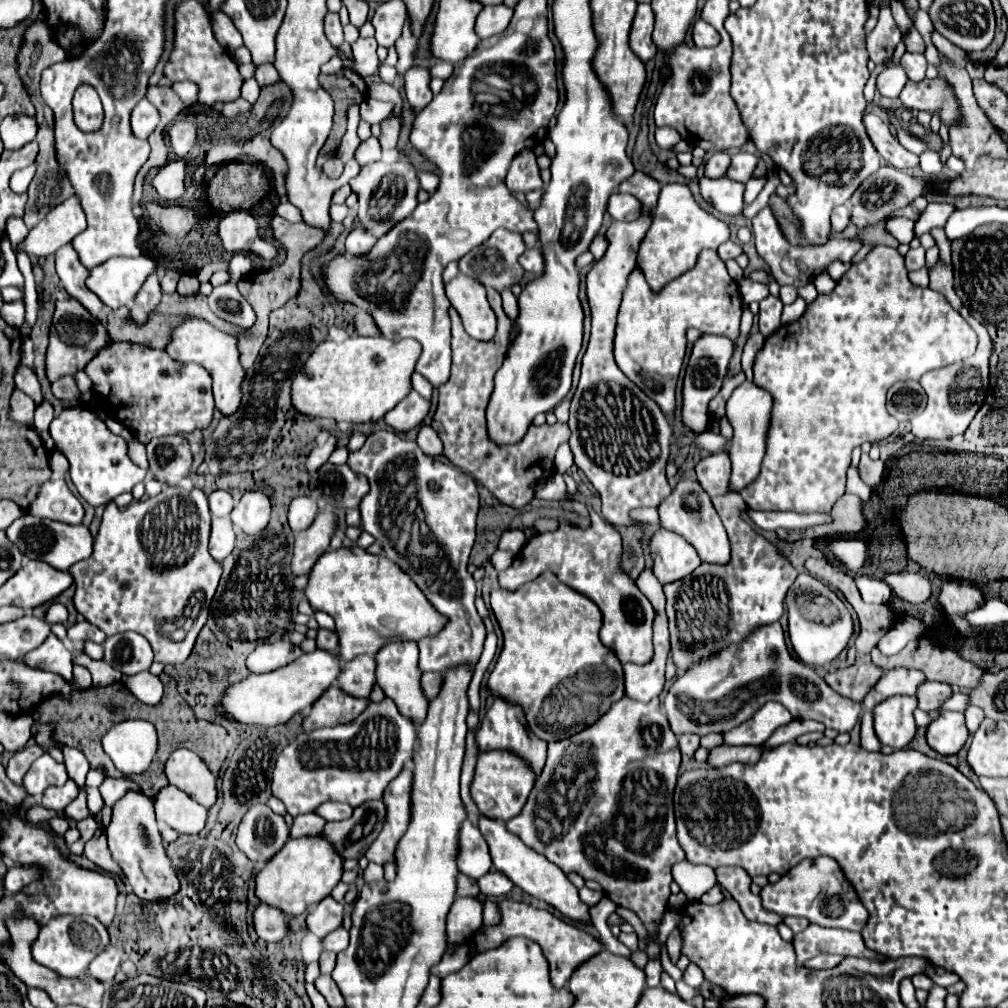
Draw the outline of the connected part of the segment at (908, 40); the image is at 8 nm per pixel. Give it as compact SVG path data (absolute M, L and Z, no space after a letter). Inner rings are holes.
M910 27L904 35L904 45L906 45L906 51L916 51L916 53L924 53L924 41L922 41L922 35Z

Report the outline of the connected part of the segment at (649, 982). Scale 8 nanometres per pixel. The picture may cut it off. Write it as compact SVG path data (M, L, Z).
M659 959L649 961L644 969L646 973L646 985L648 987L659 986L662 971L663 968Z

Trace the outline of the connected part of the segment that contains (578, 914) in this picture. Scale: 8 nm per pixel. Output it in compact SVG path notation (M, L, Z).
M484 815L478 817L478 829L484 835L488 847L490 847L490 855L494 861L494 867L498 871L502 871L514 885L518 885L522 891L526 891L528 895L542 899L546 903L550 903L552 907L556 907L562 915L566 915L572 921L580 921L580 923L588 923L590 915L588 915L588 905L584 905L578 897L578 889L568 881L568 877L548 859L544 859L544 855L536 853L534 849L526 847L518 835L510 833L506 829L504 821L496 821L496 819L488 819Z

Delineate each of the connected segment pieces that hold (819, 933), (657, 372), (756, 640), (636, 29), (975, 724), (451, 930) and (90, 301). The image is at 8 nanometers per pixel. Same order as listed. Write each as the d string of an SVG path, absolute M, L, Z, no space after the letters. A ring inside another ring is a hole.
M810 925L806 931L798 933L794 937L794 949L796 949L796 965L800 967L808 959L820 953L832 953L832 955L842 955L842 957L848 957L848 955L876 957L880 961L886 959L866 949L860 933L844 931L844 929L824 929L820 925Z
M716 251L700 253L696 269L670 281L660 293L652 293L644 277L640 277L640 269L634 269L632 277L628 277L628 289L624 289L618 311L614 341L616 363L672 421L676 411L676 381L686 351L686 329L694 327L736 341L740 335L740 317L742 299L738 283L732 283L732 277Z
M780 623L756 629L744 645L730 645L720 657L702 661L684 673L664 697L664 709L676 735L696 733L702 737L714 731L726 733L734 729L736 723L750 719L766 701L782 703L794 719L814 719L840 733L850 731L862 711L860 703L836 693L824 677L790 655Z
M640 3L630 33L630 47L644 63L656 55L656 47L652 45L652 29L654 29L654 11L650 3Z
M970 707L966 713L964 713L964 717L966 717L966 725L968 725L968 731L970 733L974 733L978 727L980 727L980 723L982 723L982 719L986 717L984 715L984 711L980 709L980 707Z
M458 897L448 913L446 935L448 945L468 941L482 923L482 903L474 897Z
M66 243L64 247L60 247L56 251L56 271L58 271L58 277L64 285L64 289L74 299L78 299L90 313L100 313L102 301L92 291L88 291L86 279L88 279L90 273L82 265L82 261L80 261L78 253L74 251L72 243Z

